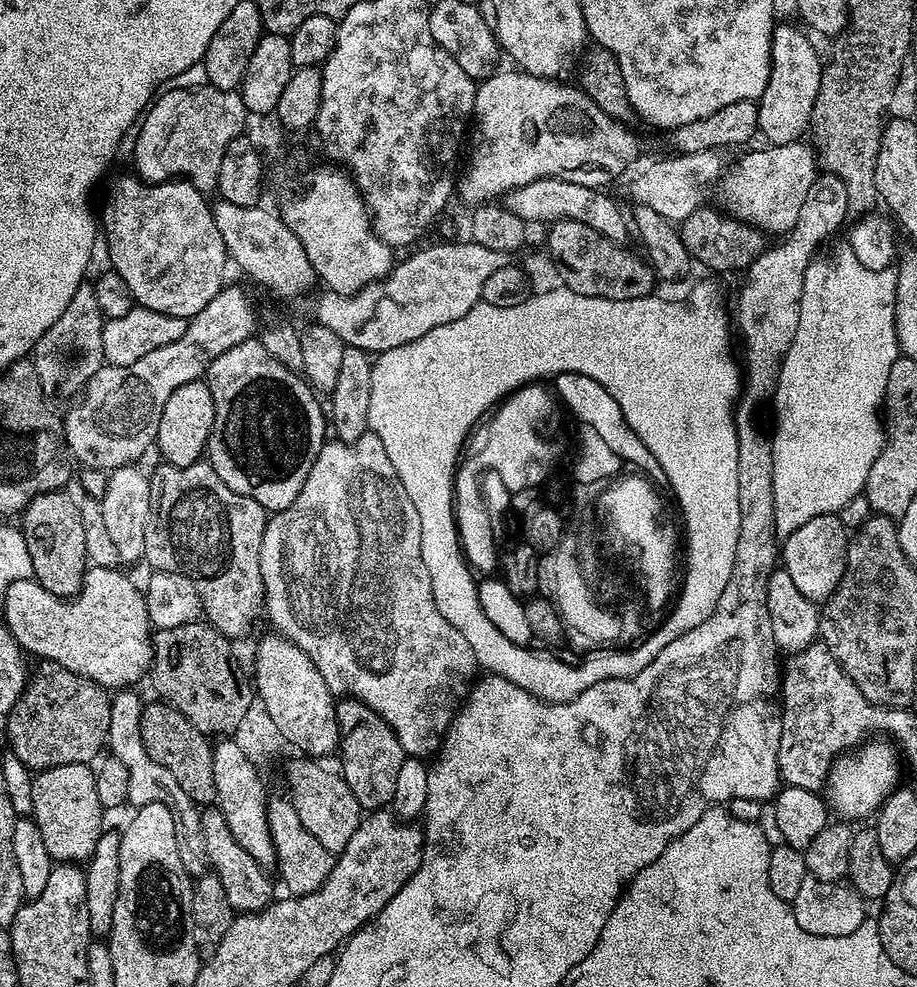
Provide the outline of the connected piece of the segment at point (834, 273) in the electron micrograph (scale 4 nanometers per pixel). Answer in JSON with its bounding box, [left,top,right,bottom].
[771,246,901,538]

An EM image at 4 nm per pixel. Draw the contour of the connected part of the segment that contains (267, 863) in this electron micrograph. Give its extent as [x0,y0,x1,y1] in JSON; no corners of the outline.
[212,738,276,870]

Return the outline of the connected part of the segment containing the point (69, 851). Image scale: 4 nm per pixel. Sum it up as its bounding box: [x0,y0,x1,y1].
[32,764,105,864]

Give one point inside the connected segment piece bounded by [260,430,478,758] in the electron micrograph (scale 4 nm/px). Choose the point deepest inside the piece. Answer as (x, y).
(342, 568)

